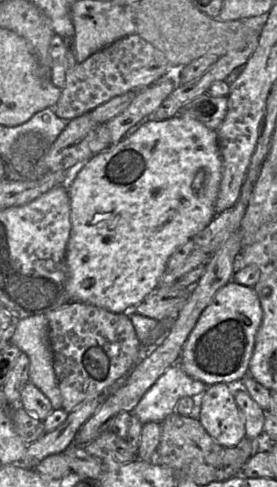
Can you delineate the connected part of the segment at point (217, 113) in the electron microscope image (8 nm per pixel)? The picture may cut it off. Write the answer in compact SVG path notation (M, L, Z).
M204 94L182 106L179 114L196 119L216 131L224 121L227 110L227 97L211 97Z

